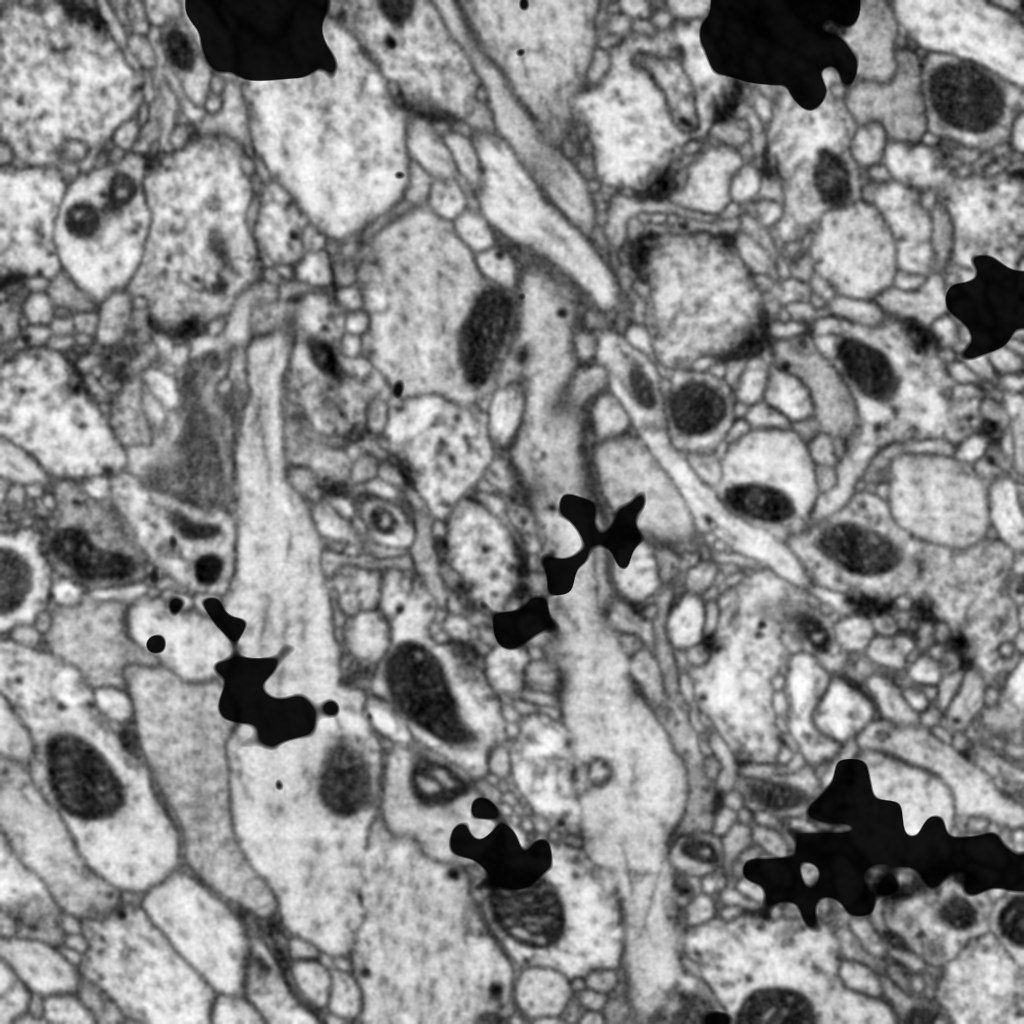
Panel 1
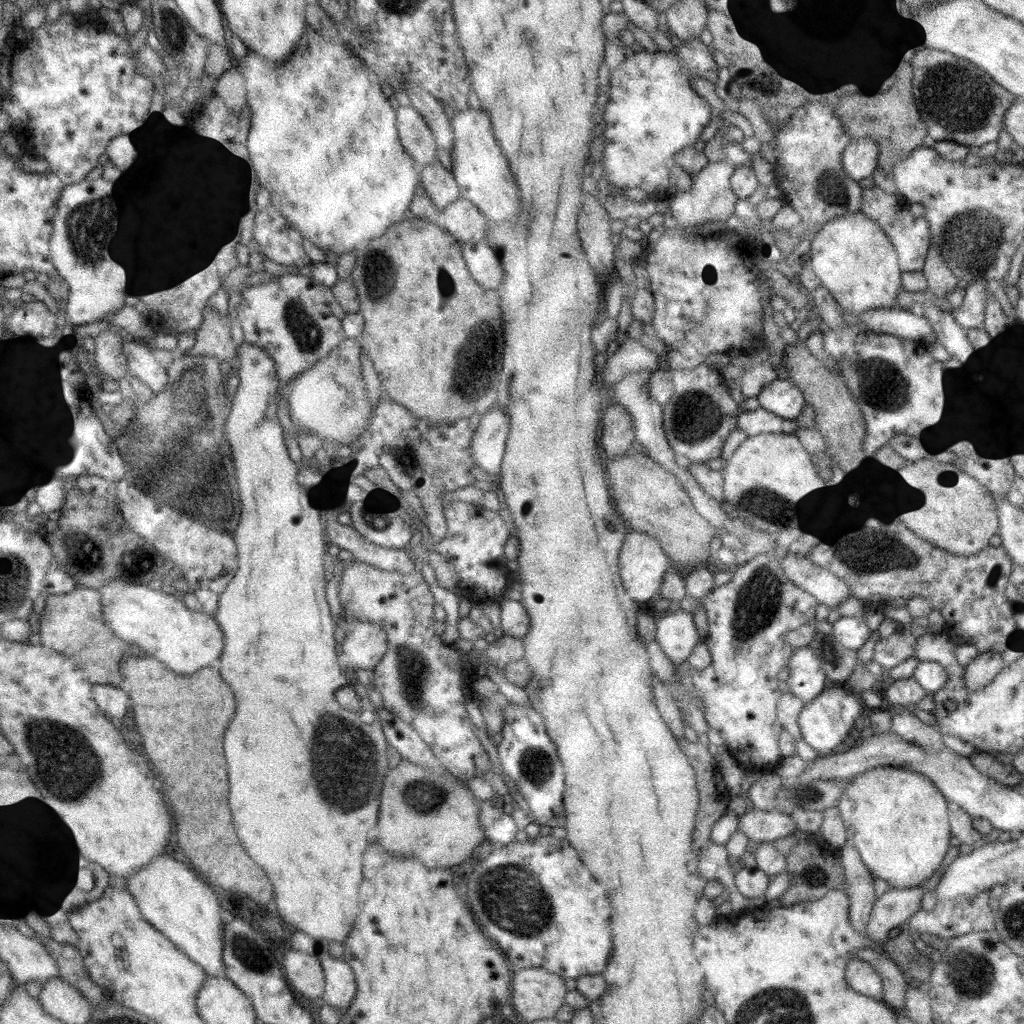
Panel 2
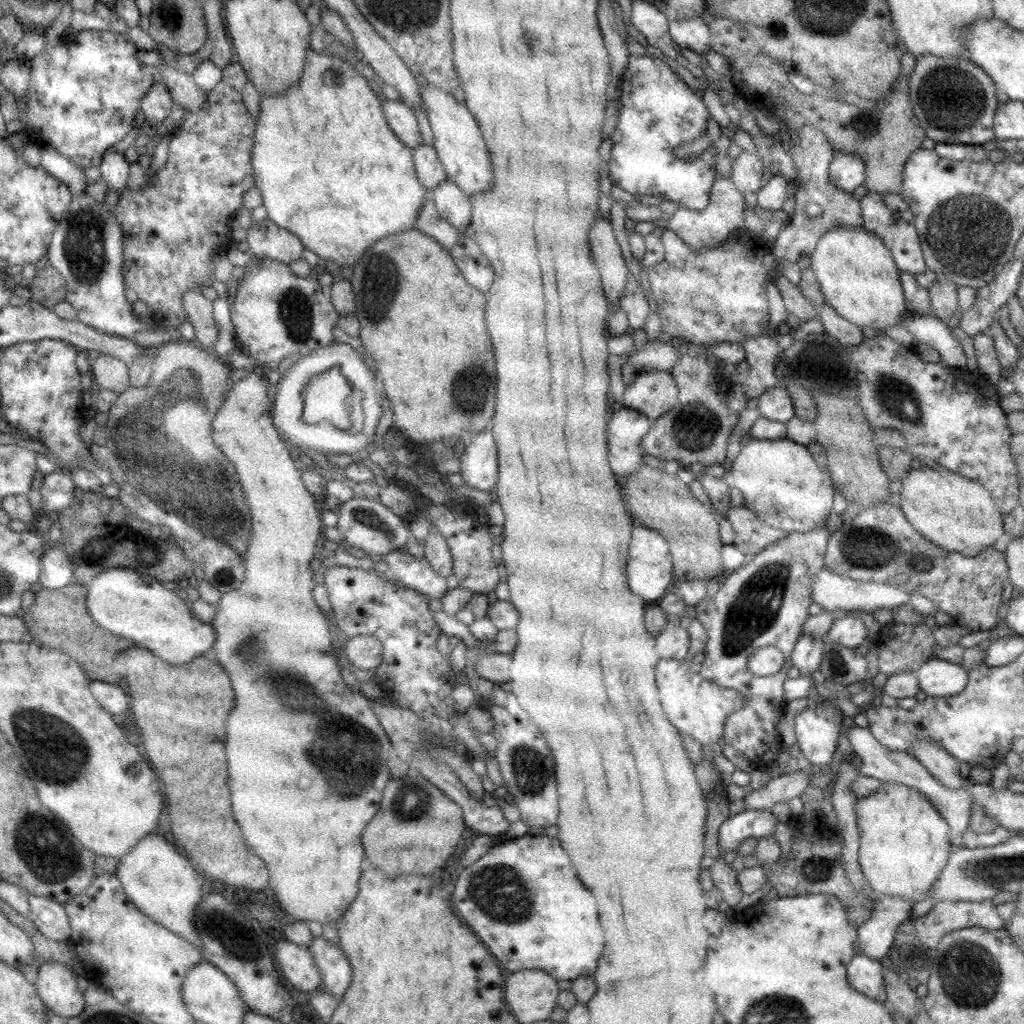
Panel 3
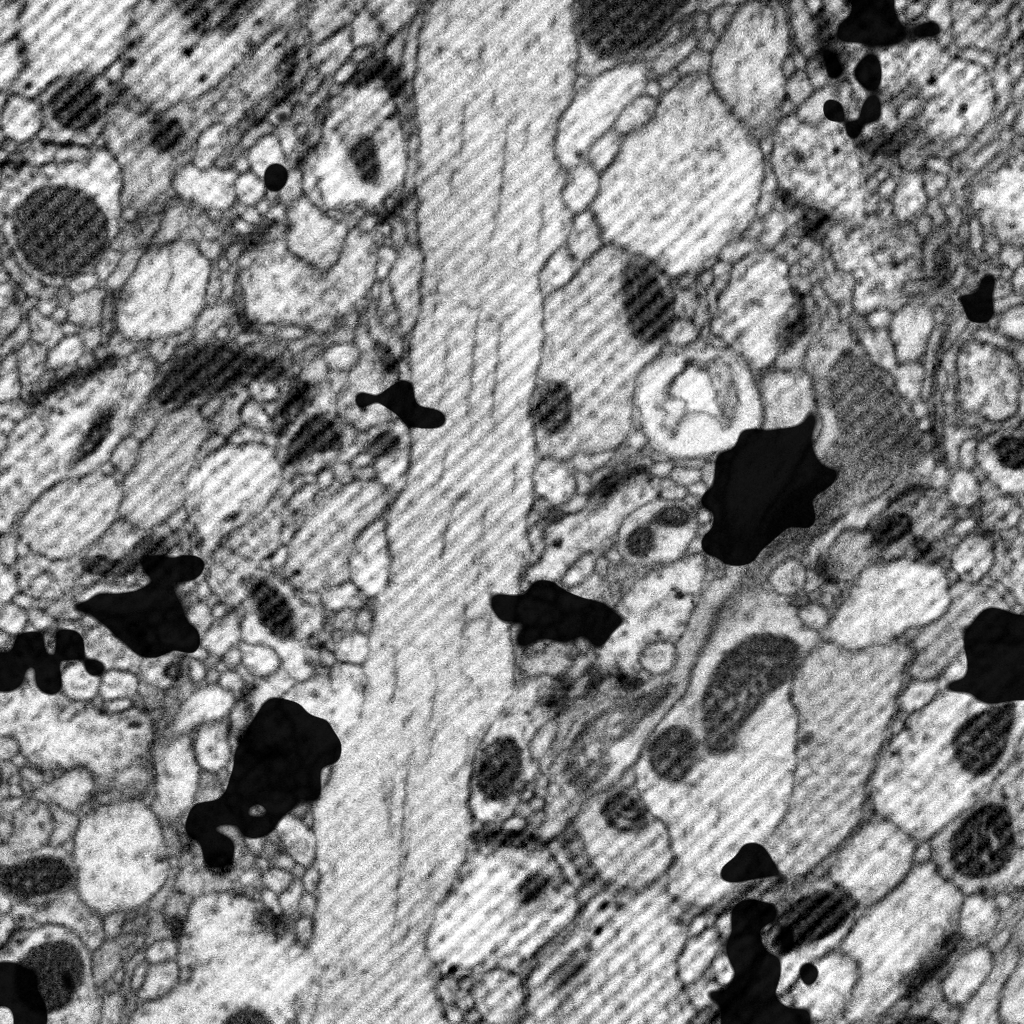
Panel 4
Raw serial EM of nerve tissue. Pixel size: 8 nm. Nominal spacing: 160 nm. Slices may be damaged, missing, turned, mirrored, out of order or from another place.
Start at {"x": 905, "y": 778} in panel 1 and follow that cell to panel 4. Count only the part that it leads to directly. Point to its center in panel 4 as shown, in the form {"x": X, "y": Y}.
{"x": 120, "y": 858}

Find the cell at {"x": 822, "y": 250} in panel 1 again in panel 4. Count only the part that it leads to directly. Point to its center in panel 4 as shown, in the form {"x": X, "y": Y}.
{"x": 167, "y": 294}

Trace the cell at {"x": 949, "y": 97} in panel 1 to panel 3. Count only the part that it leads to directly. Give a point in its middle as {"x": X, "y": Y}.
{"x": 955, "y": 103}

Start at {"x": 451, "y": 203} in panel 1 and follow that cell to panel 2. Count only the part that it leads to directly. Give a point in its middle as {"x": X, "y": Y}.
{"x": 439, "y": 184}

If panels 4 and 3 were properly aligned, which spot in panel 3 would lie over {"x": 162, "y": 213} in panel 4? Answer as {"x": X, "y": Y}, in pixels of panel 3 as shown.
{"x": 861, "y": 213}

